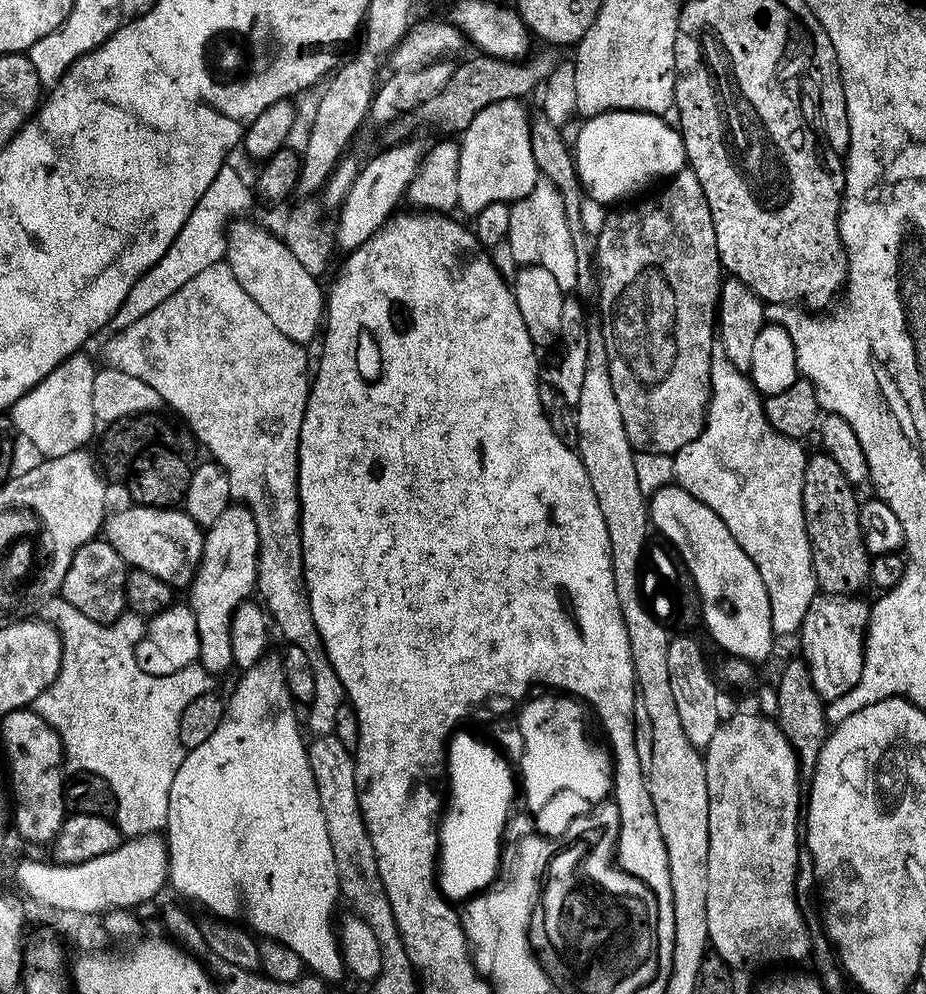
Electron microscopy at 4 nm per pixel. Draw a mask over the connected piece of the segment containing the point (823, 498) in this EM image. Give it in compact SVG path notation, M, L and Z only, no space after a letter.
M823 450L808 457L802 506L812 551L812 565L817 589L826 596L851 596L869 583L872 574L870 553L866 550L860 529L861 501L856 500L857 489L848 481L838 462Z

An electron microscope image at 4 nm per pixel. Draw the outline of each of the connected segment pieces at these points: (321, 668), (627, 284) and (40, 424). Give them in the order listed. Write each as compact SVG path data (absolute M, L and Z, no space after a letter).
M224 262L206 266L206 270L200 271L194 278L190 278L190 282L186 282L186 286L174 290L174 294L170 294L170 298L166 298L166 302L154 306L154 310L150 310L150 314L145 314L143 318L138 318L138 322L126 326L126 330L111 333L107 338L109 340L104 344L103 363L107 367L117 368L125 374L130 374L131 377L140 378L147 386L156 390L161 395L163 403L167 407L172 407L188 423L189 430L200 439L201 446L212 455L209 457L224 469L226 478L230 482L230 494L233 501L243 504L254 514L254 522L258 526L258 546L260 547L260 558L256 566L256 592L258 596L261 596L259 599L262 601L271 623L275 627L276 624L280 627L280 632L285 636L288 644L293 644L298 646L298 650L303 650L306 659L310 661L311 668L314 669L314 698L306 708L306 712L308 712L307 731L309 728L313 737L333 735L336 730L338 710L346 702L346 693L342 686L342 678L338 678L334 666L330 666L330 658L326 654L322 634L318 634L318 626L314 626L314 614L310 612L308 593L304 591L304 559L300 545L300 491L296 479L298 478L298 442L310 391L310 364L308 368L308 356L304 353L307 351L290 338L286 338L286 334L282 334L282 330L278 330L278 326L274 326L274 322L270 322L266 310L262 310L262 306L258 306L258 302L254 302L254 298L250 298L250 294L246 294L246 290L242 290L242 286L238 286L238 278L234 278L234 274Z
M687 166L672 173L668 184L661 192L648 196L645 200L637 199L637 204L617 207L604 220L600 233L594 236L594 264L598 269L600 288L600 321L598 327L606 334L608 343L608 371L612 374L614 398L618 398L618 410L622 410L622 426L626 430L626 438L632 443L636 452L650 454L666 454L672 456L682 446L694 442L704 428L704 417L700 408L700 344L713 344L714 333L718 328L718 305L720 303L720 285L722 269L718 242L714 234L714 218L710 218L710 206L706 202L706 194L702 194L702 182L698 182L698 174Z
M84 355L68 356L55 370L46 374L46 378L39 380L25 396L12 403L10 415L13 429L17 433L20 431L41 452L39 454L41 457L61 456L81 451L87 445L84 443L91 438L92 431L98 427L93 409L93 385L98 368L97 365L92 365L90 357Z

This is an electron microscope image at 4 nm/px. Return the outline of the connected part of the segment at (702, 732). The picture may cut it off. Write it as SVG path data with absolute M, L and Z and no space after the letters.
M673 635L668 642L666 662L670 669L670 690L673 691L674 704L682 730L695 748L701 750L710 746L714 730L718 730L722 713L720 713L720 688L708 669L708 662L699 642L690 636Z

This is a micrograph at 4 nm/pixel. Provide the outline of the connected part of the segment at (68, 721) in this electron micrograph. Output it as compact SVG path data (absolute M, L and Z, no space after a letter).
M125 610L110 624L94 622L94 618L86 618L81 612L72 612L70 618L69 624L61 623L58 628L62 666L52 685L36 700L34 711L58 734L67 767L73 773L98 774L110 782L110 790L116 796L114 823L125 837L159 833L168 823L170 782L174 782L186 751L178 740L178 718L198 694L213 691L213 673L199 666L178 668L166 677L143 673L135 661L135 648L145 639L146 620L136 612Z

